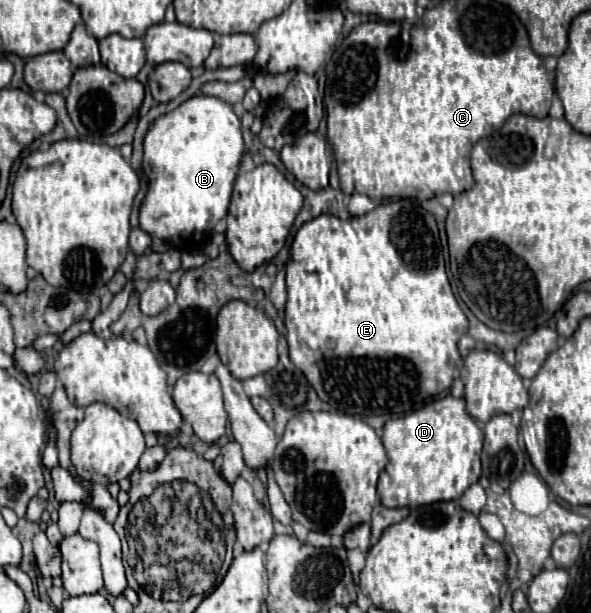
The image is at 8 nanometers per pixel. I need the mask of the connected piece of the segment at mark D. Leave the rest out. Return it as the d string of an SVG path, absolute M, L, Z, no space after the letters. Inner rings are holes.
M452 395L436 399L402 419L388 421L384 425L382 443L390 461L377 484L382 505L420 507L458 499L481 475L483 441L484 433L466 413L464 399Z

